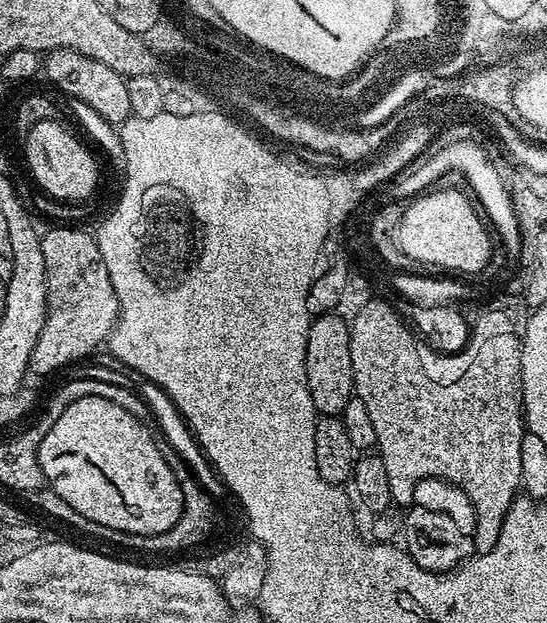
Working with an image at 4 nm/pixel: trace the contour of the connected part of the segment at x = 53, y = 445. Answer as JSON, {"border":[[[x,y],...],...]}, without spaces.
{"border":[[[85,397],[71,403],[71,406],[68,406],[67,410],[64,410],[63,414],[56,419],[55,426],[48,431],[43,438],[43,442],[39,442],[37,457],[39,458],[39,466],[45,475],[46,485],[50,489],[53,487],[51,489],[52,495],[63,498],[63,502],[67,502],[67,506],[71,506],[71,510],[79,510],[79,514],[83,514],[83,518],[87,518],[91,522],[99,522],[99,526],[107,526],[116,532],[130,532],[131,534],[151,536],[163,534],[164,531],[171,530],[179,521],[181,511],[184,508],[184,496],[180,492],[180,482],[176,480],[170,466],[167,466],[167,463],[163,460],[163,454],[155,446],[155,442],[152,440],[152,431],[146,429],[127,410],[108,401],[107,398]]]}

